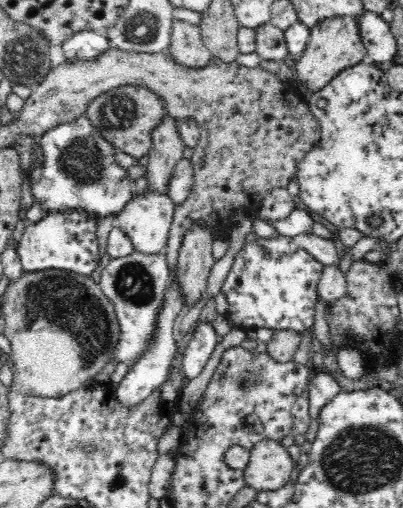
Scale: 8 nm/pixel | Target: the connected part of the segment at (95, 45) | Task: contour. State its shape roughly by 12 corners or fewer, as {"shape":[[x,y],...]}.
{"shape":[[81,30],[61,43],[66,61],[110,49],[104,31]]}

